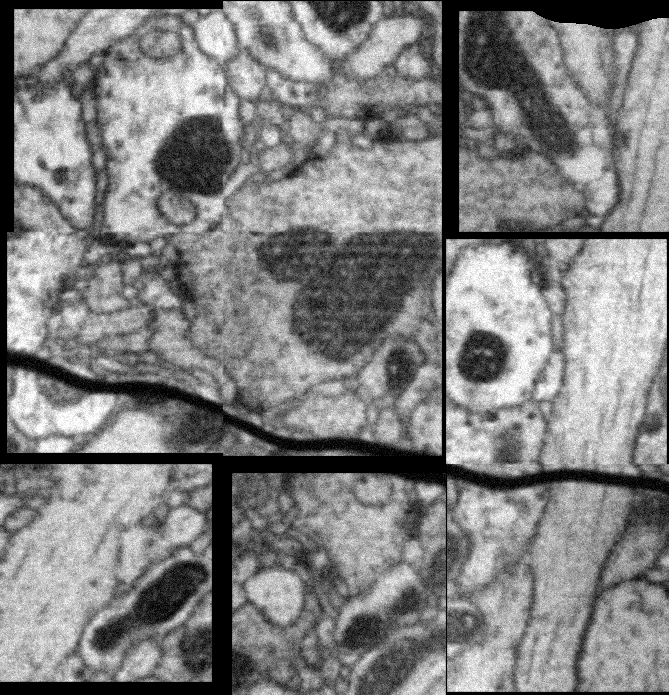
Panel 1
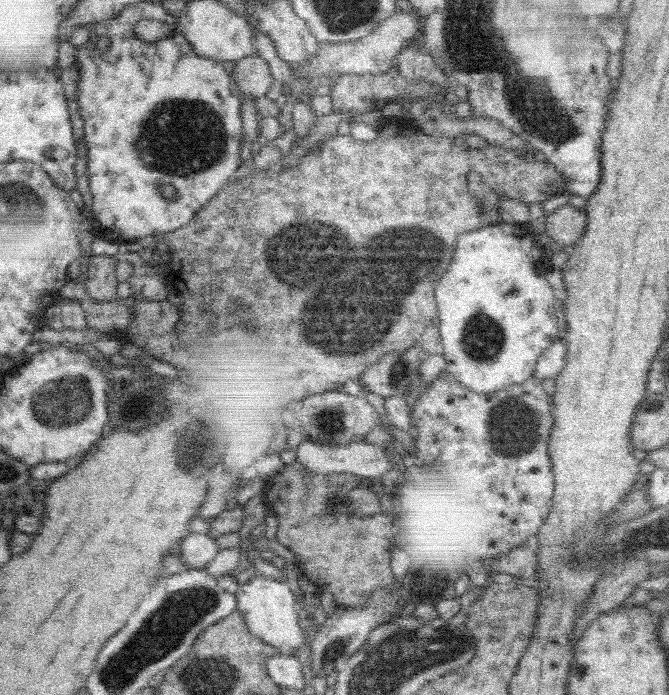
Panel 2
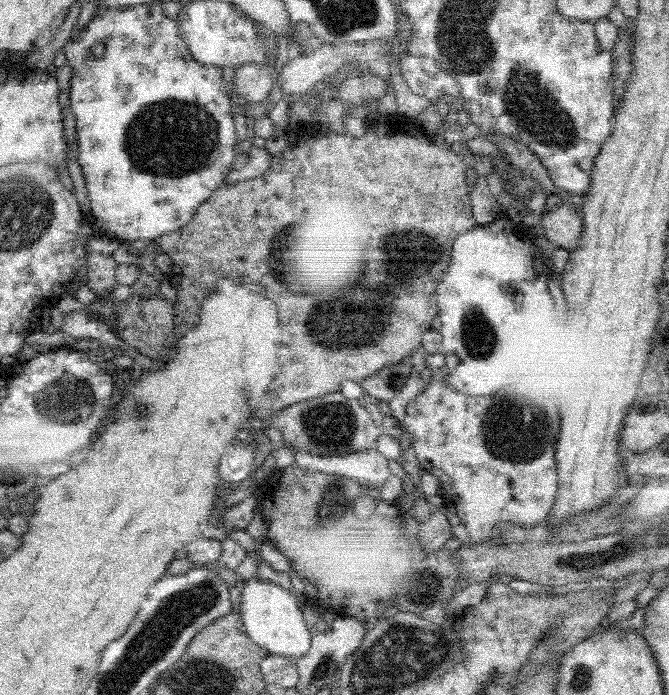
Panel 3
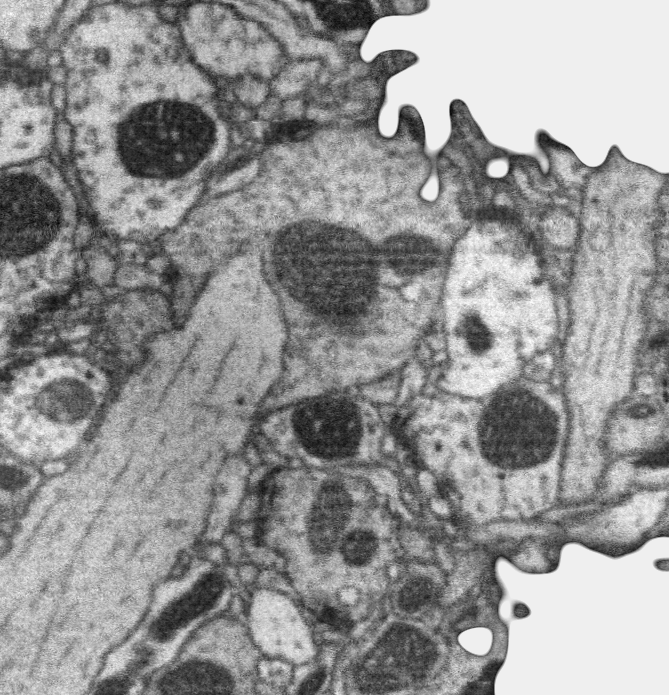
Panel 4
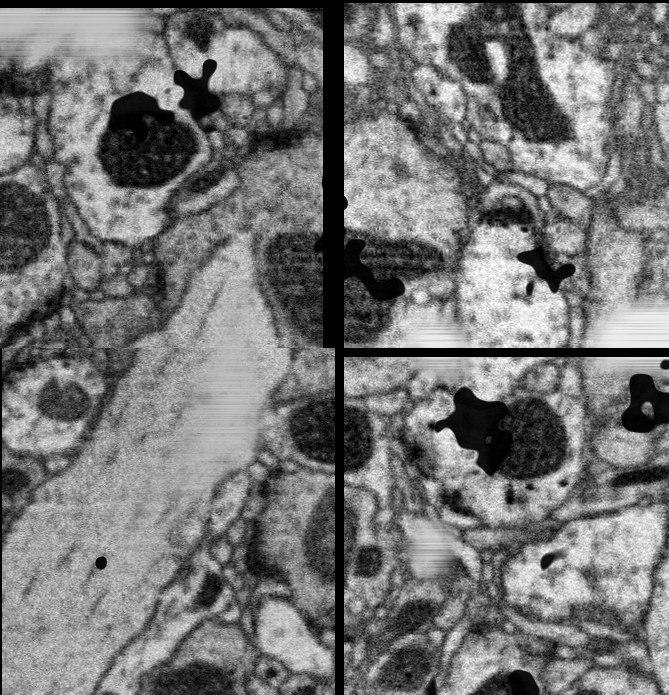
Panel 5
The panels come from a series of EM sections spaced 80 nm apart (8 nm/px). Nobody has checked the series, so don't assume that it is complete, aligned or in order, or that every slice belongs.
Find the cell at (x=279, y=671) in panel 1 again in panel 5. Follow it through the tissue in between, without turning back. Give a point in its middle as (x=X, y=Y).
(x=206, y=686)

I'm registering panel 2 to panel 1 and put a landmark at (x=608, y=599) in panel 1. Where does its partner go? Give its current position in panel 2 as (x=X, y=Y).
(x=606, y=616)

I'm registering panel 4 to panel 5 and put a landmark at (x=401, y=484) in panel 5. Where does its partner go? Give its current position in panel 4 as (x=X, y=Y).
(x=392, y=475)

